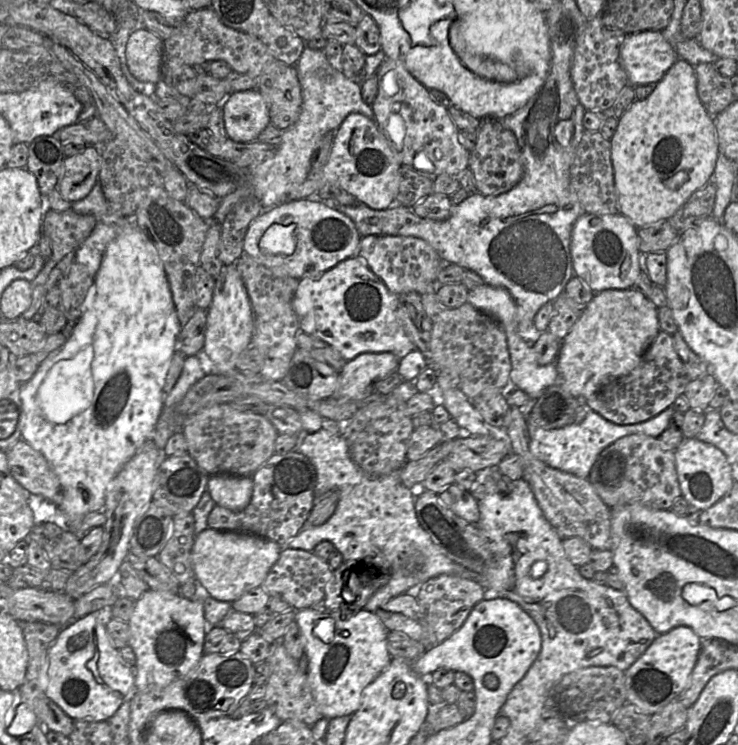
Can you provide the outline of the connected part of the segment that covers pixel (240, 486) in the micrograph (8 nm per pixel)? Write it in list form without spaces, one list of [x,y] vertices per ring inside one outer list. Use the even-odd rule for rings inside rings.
[[[216,474],[209,477],[207,490],[216,505],[240,511],[245,509],[251,501],[253,494],[252,476]]]

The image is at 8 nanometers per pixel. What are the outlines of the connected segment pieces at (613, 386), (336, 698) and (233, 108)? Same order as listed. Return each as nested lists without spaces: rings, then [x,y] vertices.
[[[660,330],[641,362],[634,369],[611,381],[598,392],[584,398],[583,401],[588,408],[612,423],[636,424],[655,417],[671,406],[677,397],[683,395],[690,381],[674,349],[672,335]]]
[[[311,607],[295,611],[296,622],[306,639],[304,653],[308,658],[308,682],[323,718],[352,716],[360,706],[363,689],[393,658],[387,647],[390,630],[376,612],[365,609],[345,621],[331,613],[319,613]]]
[[[258,89],[231,92],[221,103],[227,138],[252,142],[271,123],[265,99]]]

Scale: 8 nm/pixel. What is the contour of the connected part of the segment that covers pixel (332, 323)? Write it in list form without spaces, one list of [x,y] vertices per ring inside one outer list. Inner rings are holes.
[[[356,255],[339,262],[317,277],[300,278],[292,299],[292,307],[297,315],[300,330],[334,347],[347,362],[362,353],[381,352],[391,352],[401,360],[417,349],[398,318],[398,304],[399,295],[391,292]],[[367,332],[372,333],[370,340],[364,339],[364,334]]]

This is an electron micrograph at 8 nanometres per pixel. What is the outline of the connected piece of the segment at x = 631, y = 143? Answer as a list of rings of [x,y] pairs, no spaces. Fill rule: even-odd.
[[[678,59],[656,84],[654,91],[644,100],[635,100],[630,108],[619,118],[617,129],[610,142],[620,214],[627,217],[637,229],[670,219],[694,192],[710,182],[720,153],[718,134],[713,116],[706,111],[697,93],[695,67],[683,59]]]

